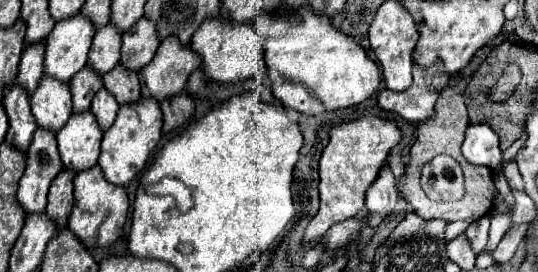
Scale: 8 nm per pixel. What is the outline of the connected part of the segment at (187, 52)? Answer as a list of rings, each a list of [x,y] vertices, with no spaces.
[[[162,40],[154,60],[138,72],[142,96],[164,100],[184,90],[188,76],[202,64],[200,56],[190,48],[182,48],[178,40]]]

